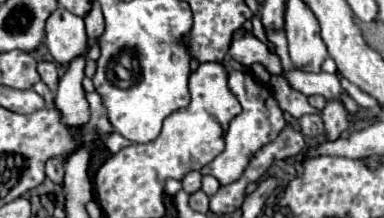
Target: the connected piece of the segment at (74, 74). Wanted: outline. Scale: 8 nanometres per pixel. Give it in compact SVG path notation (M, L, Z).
M80 54L68 64L64 76L60 78L60 88L56 92L56 108L60 110L62 122L68 128L82 128L88 124L90 118L90 106L82 88L86 60L88 56Z

